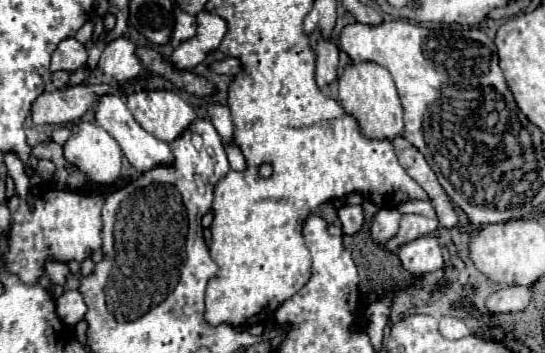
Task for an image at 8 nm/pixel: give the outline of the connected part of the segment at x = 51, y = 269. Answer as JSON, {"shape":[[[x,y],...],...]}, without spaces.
{"shape":[[[49,260],[45,270],[47,270],[47,276],[51,278],[51,282],[57,284],[57,286],[63,286],[67,276],[69,276],[69,268],[65,264],[61,264],[61,262],[55,262],[55,260]]]}

